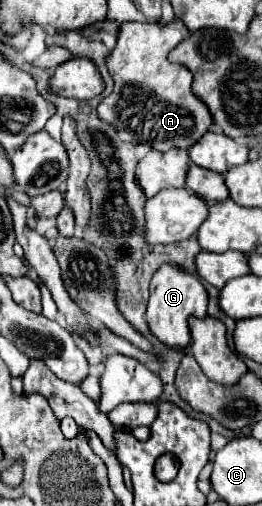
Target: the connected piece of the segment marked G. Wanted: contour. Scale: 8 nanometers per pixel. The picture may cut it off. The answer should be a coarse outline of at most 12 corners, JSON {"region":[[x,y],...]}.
{"region":[[163,265],[151,281],[147,325],[187,349],[189,317],[207,315],[199,279]]}

